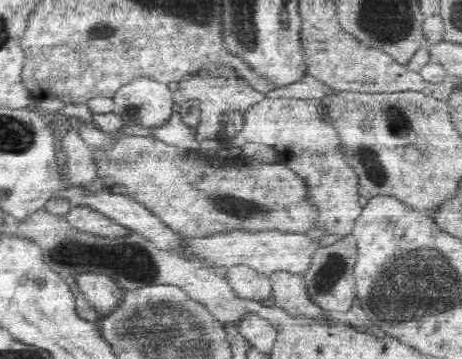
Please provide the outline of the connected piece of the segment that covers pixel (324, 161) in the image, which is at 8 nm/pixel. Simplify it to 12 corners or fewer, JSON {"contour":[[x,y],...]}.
{"contour":[[263,98],[227,141],[274,147],[318,207],[353,231],[359,178],[318,99]]}

